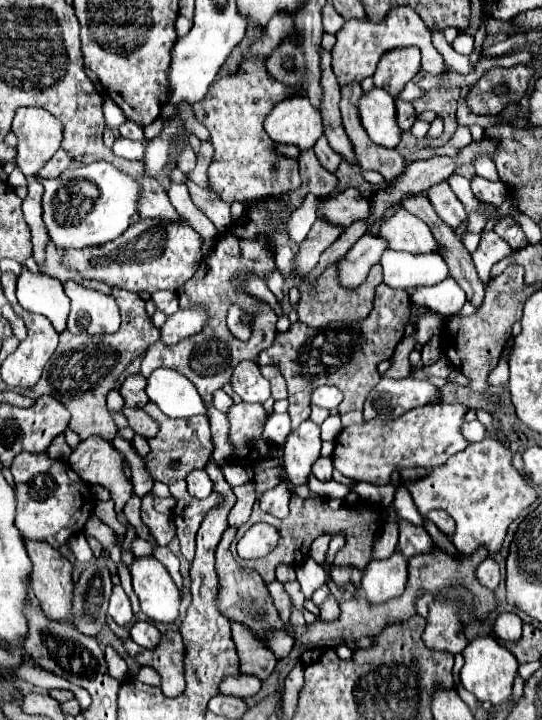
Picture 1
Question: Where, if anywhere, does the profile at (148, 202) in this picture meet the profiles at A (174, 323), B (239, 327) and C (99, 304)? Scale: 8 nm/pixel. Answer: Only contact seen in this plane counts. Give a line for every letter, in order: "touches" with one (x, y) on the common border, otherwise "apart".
A: apart
B: apart
C: apart

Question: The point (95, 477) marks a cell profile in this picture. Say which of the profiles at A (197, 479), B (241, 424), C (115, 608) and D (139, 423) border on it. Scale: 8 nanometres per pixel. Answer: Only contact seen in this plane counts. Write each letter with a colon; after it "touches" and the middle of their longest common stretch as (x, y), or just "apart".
A: apart
B: apart
C: apart
D: apart

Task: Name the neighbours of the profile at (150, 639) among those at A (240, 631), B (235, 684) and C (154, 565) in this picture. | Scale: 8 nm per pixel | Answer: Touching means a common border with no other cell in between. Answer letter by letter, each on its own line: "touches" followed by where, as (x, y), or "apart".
A: apart
B: apart
C: touches (148, 620)

